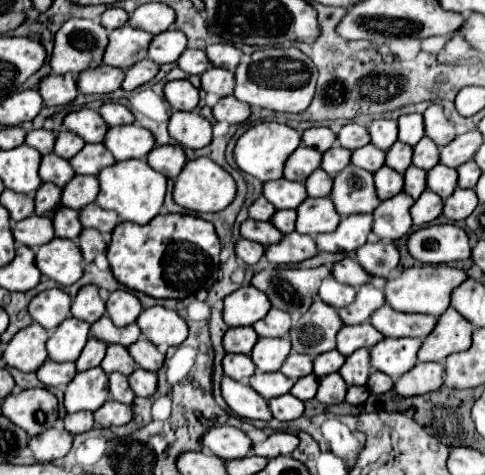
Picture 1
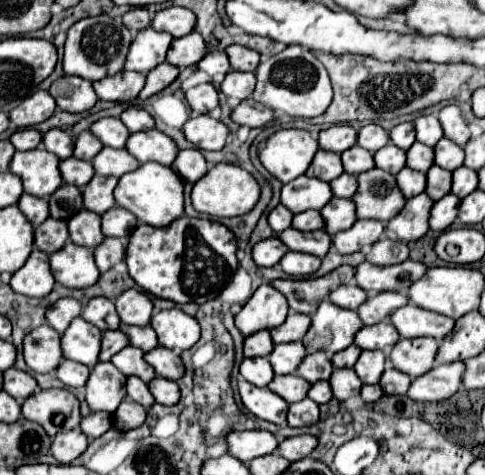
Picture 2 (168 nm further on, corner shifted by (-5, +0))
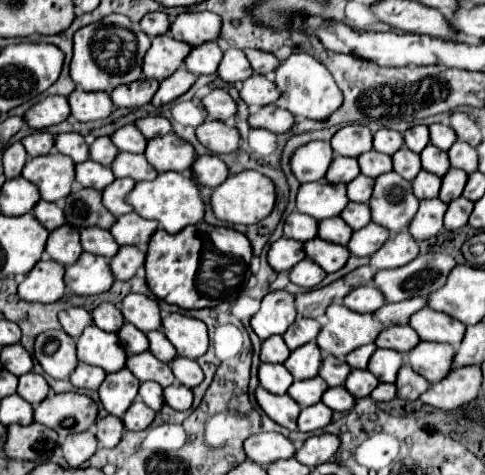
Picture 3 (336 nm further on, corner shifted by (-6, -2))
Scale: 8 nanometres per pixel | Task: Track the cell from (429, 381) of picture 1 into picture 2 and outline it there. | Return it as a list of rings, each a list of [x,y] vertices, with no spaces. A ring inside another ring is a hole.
[[[463,362],[439,364],[415,378],[407,390],[411,400],[419,402],[439,402],[453,396],[461,388],[461,374],[465,370]]]

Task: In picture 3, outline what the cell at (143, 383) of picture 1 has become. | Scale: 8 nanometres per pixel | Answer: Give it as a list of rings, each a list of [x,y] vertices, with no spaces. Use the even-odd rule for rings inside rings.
[[[176,382],[174,386],[164,388],[164,400],[174,410],[188,410],[192,406],[194,396],[192,396],[190,388],[186,388],[186,386],[182,386],[182,384]]]

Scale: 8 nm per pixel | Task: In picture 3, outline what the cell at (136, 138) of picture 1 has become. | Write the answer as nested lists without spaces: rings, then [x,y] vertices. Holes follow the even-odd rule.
[[[176,134],[148,140],[144,154],[158,172],[188,172],[196,160],[194,146]]]

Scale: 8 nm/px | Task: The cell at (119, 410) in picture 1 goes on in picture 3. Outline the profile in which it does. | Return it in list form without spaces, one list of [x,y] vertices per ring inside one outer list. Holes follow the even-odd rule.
[[[136,398],[132,402],[132,406],[126,410],[124,414],[124,424],[126,424],[126,430],[146,430],[152,420],[154,420],[156,412],[152,408],[148,408],[140,398]]]

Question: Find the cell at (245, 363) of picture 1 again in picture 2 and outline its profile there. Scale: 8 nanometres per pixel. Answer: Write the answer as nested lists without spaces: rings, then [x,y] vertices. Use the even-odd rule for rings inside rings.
[[[245,358],[239,366],[239,372],[247,382],[259,388],[265,388],[275,376],[267,358]]]

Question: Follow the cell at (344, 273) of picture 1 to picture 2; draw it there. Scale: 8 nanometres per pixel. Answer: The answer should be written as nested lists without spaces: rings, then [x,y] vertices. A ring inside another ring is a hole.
[[[405,260],[403,264],[397,266],[375,266],[369,262],[361,262],[355,268],[355,282],[359,288],[363,288],[365,292],[375,290],[375,292],[383,292],[383,290],[397,290],[401,294],[405,294],[405,290],[425,274],[427,266],[421,262],[413,262],[413,260]]]

